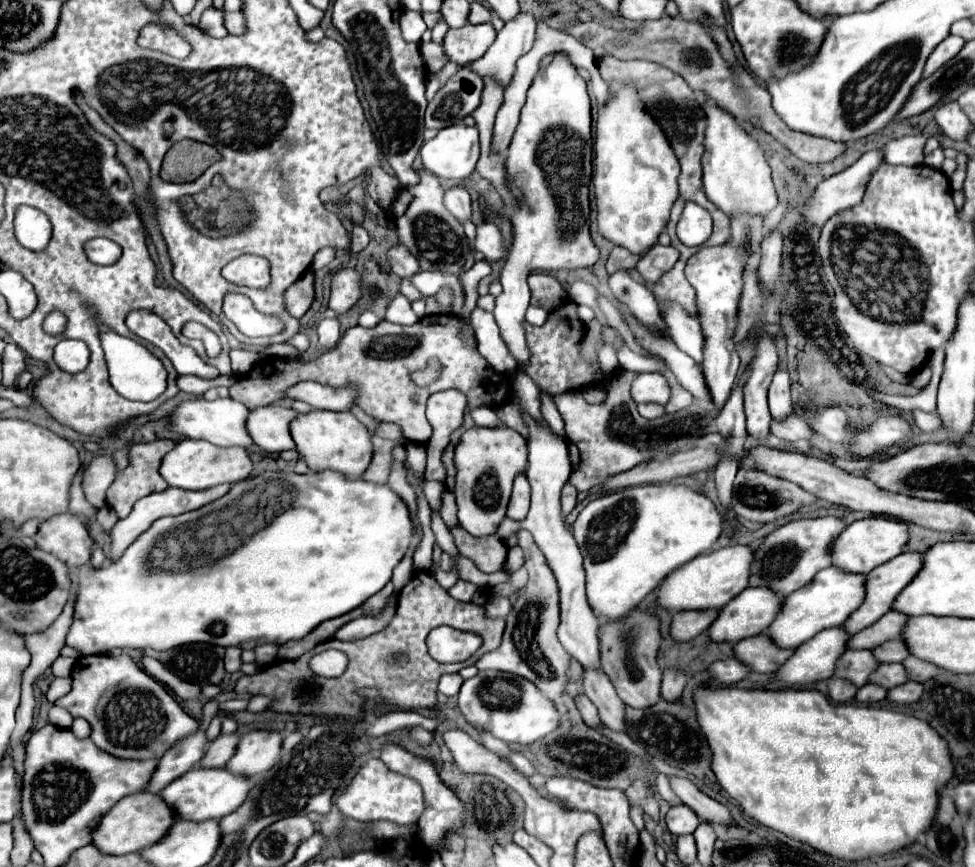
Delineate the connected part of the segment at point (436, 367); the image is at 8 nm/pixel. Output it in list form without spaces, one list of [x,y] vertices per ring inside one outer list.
[[[431,360],[427,368],[423,368],[419,372],[413,372],[411,378],[413,378],[413,382],[417,386],[425,386],[425,384],[429,384],[429,382],[433,382],[437,378],[437,372],[441,372],[441,364],[437,360]]]

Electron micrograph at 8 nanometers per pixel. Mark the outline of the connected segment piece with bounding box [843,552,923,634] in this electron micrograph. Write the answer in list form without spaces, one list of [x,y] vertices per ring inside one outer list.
[[[903,552],[897,558],[889,560],[887,564],[881,564],[873,572],[869,572],[867,574],[867,596],[865,596],[865,602],[847,618],[843,628],[849,634],[857,634],[857,632],[865,630],[867,626],[875,624],[883,614],[887,614],[891,610],[891,606],[893,606],[895,598],[899,596],[899,592],[919,574],[921,566],[923,566],[923,554],[921,552]]]

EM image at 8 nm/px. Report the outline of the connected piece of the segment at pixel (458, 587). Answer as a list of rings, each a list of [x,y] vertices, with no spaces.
[[[459,580],[459,582],[457,582],[457,584],[455,584],[451,590],[449,590],[449,594],[451,594],[453,598],[457,598],[457,600],[469,602],[469,600],[473,598],[473,594],[475,594],[475,584]]]

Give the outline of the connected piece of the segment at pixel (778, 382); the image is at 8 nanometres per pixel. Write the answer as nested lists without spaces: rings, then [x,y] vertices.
[[[777,370],[771,386],[769,386],[769,410],[773,420],[785,420],[793,414],[791,390],[789,390],[789,374],[785,370]]]

